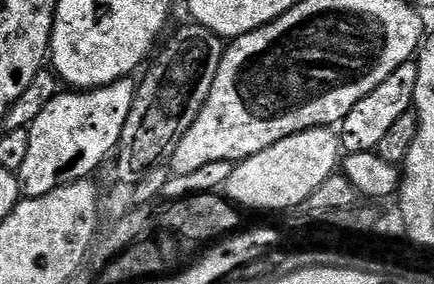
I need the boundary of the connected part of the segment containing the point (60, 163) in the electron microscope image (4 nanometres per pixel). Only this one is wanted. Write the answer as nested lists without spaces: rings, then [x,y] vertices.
[[[122,80],[97,90],[57,93],[27,128],[31,144],[27,161],[19,172],[22,195],[26,198],[47,196],[47,192],[55,192],[55,188],[93,176],[101,161],[118,149],[123,126],[131,112],[134,91],[132,81]]]

